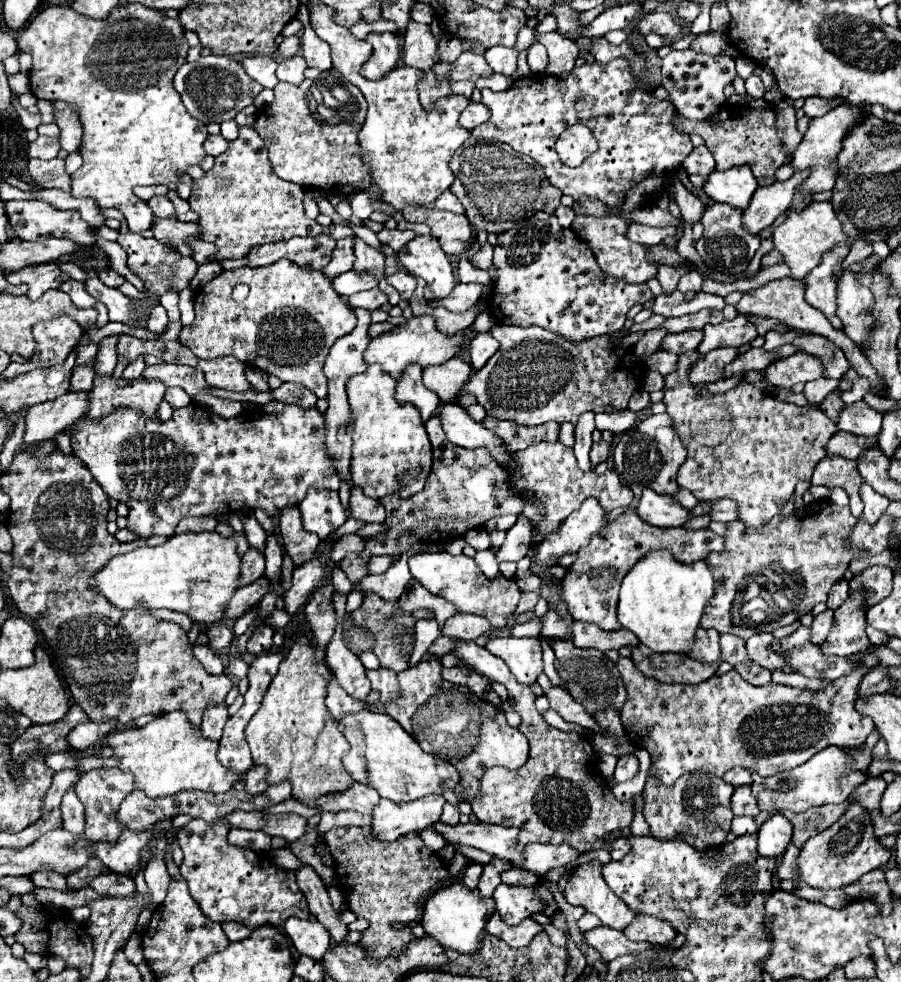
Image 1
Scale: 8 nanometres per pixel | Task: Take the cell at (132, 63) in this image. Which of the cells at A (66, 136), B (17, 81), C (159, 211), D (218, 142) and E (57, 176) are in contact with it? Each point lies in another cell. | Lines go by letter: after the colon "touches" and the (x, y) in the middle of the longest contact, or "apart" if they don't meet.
A: touches (81, 125)
B: touches (28, 82)
C: touches (150, 209)
D: touches (203, 145)
E: touches (70, 183)

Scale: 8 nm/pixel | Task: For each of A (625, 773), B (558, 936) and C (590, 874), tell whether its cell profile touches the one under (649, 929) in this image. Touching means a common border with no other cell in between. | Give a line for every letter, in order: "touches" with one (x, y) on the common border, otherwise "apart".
A: apart
B: apart
C: touches (629, 923)

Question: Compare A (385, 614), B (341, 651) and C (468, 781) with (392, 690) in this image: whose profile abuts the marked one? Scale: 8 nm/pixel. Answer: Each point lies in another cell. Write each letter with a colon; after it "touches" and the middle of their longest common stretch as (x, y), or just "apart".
A: touches (389, 669)
B: touches (368, 679)
C: touches (399, 687)

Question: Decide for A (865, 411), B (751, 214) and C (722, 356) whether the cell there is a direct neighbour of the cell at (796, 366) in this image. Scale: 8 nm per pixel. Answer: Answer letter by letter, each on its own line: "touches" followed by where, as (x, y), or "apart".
A: apart
B: apart
C: apart

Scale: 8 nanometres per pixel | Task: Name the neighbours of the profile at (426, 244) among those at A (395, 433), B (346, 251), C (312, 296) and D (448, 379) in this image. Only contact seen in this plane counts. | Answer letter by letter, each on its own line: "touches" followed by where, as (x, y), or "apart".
A: apart
B: apart
C: apart
D: apart

